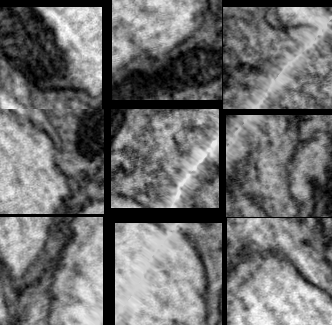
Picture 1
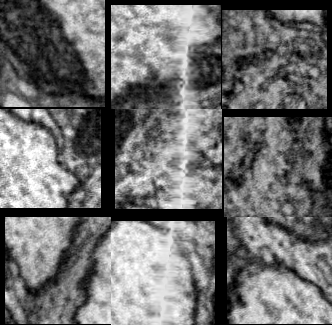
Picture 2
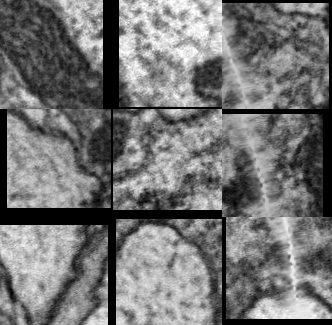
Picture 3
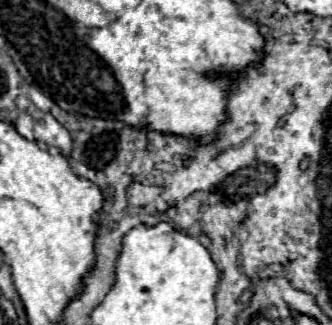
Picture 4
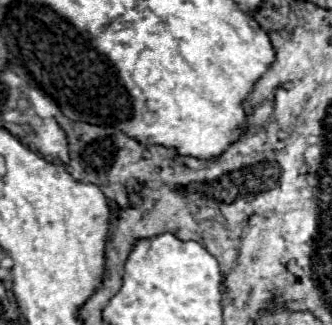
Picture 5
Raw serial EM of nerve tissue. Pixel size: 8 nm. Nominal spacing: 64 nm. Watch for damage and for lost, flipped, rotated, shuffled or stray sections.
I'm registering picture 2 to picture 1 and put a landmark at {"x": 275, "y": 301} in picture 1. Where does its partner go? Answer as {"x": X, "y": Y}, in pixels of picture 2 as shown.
{"x": 272, "y": 297}

